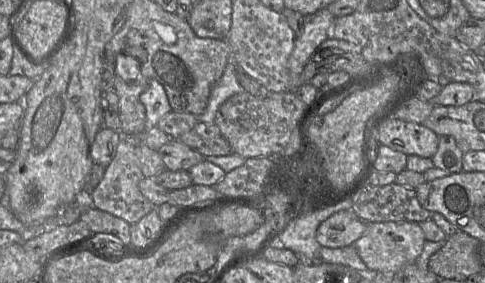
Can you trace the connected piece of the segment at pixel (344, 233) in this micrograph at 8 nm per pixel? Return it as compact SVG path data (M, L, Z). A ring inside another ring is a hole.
M352 209L340 210L319 225L316 239L322 247L341 248L354 245L366 229L367 223Z

